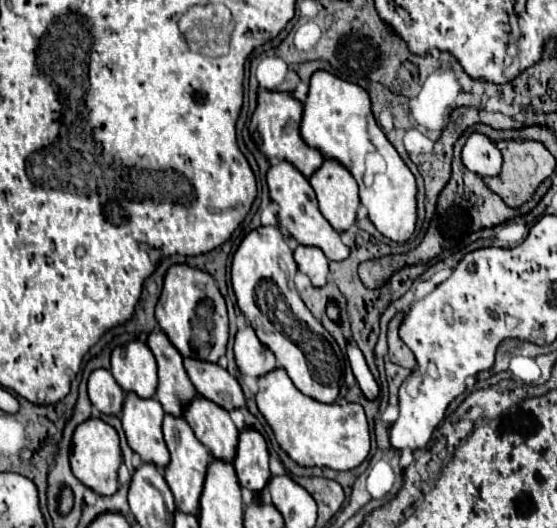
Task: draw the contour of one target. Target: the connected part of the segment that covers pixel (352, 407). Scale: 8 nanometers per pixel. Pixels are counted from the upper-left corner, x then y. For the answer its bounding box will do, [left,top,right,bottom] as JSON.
[257,368,369,470]

